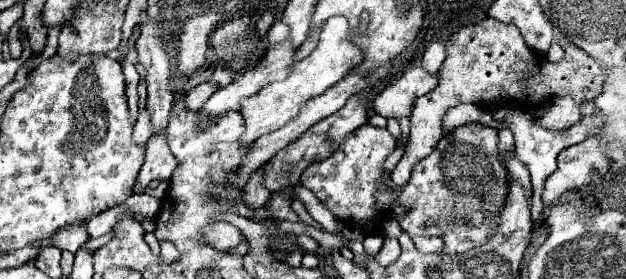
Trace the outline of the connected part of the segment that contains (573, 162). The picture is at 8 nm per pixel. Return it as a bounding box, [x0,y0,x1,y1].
[542,136,610,208]

